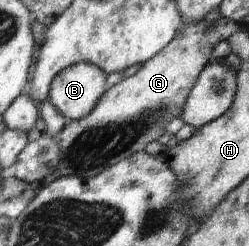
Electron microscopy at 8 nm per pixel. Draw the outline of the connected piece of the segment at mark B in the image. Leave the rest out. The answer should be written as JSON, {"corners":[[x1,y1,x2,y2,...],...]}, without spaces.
{"corners":[[76,63,58,71,50,81,47,99,71,120,87,115,106,90,107,74,88,63]]}

